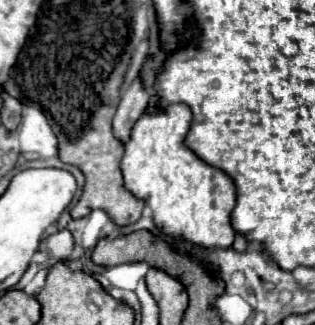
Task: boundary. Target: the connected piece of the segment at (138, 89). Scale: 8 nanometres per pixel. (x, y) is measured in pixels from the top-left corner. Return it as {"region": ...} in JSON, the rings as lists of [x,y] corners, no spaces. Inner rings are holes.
{"region":[[[140,76],[128,86],[128,90],[122,96],[122,102],[114,114],[114,134],[126,142],[130,136],[130,128],[132,124],[138,120],[138,116],[144,112],[144,108],[148,106],[150,100],[150,92],[144,90],[144,84],[140,80]]]}

